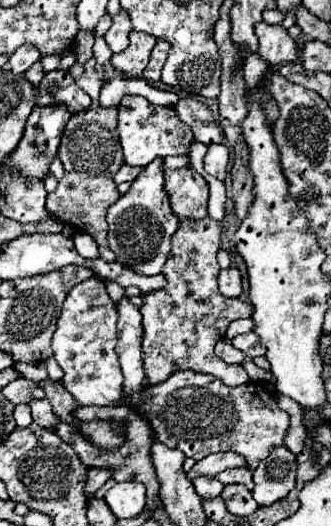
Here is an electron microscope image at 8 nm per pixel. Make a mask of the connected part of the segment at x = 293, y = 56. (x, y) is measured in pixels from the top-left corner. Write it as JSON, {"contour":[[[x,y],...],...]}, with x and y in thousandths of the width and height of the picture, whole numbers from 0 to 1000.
{"contour":[[[782,42],[770,49],[770,65],[782,72],[782,106],[819,125],[849,125],[861,118],[891,118],[903,110],[897,84],[855,49]]]}

